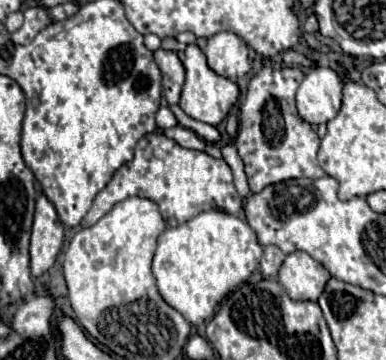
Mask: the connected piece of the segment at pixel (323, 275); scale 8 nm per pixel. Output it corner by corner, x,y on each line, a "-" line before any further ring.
307,252
289,254
279,270
279,282
293,300
317,302
325,292
329,278
329,270
321,262
313,260

